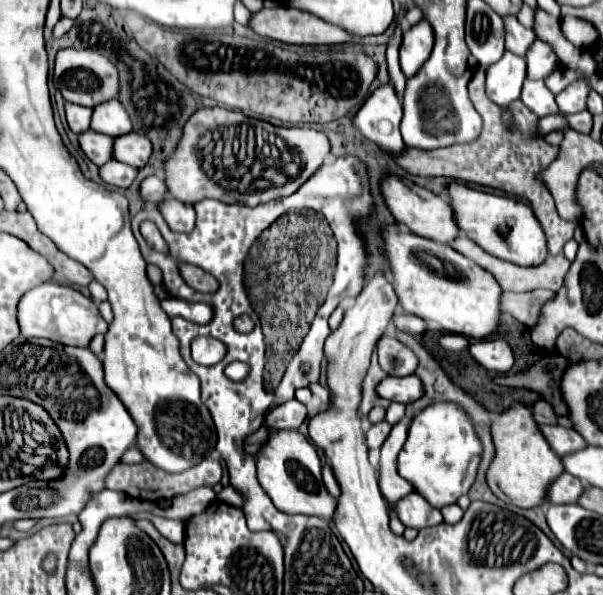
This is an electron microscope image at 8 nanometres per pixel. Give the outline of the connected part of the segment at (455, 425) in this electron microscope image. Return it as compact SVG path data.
M438 401L438 403L428 405L426 409L422 409L412 419L410 429L408 429L408 439L402 447L402 451L398 453L398 473L414 485L416 493L426 495L426 499L428 499L428 503L432 503L432 507L442 509L444 505L456 503L458 497L462 497L470 491L472 483L476 481L480 461L482 461L482 441L474 429L470 415L464 411L464 407L460 403Z

